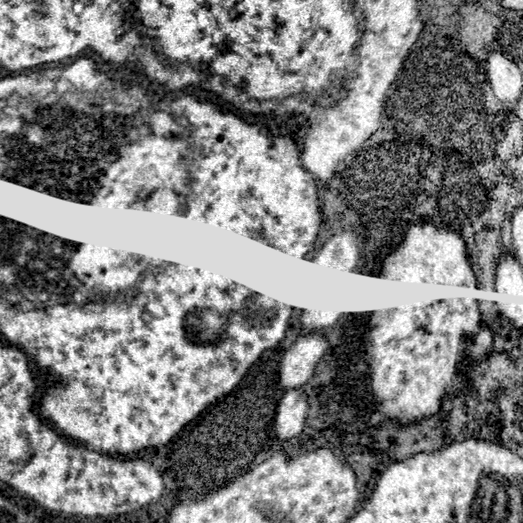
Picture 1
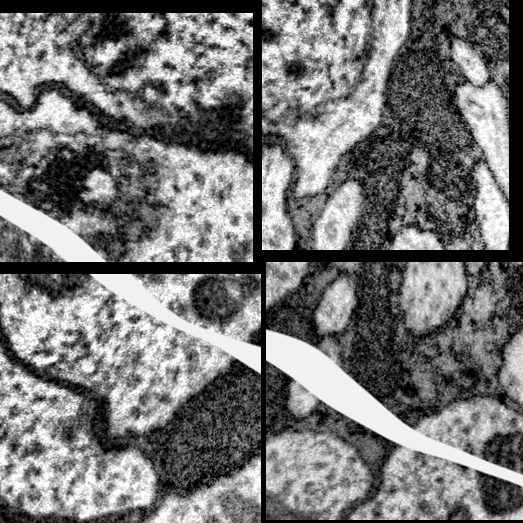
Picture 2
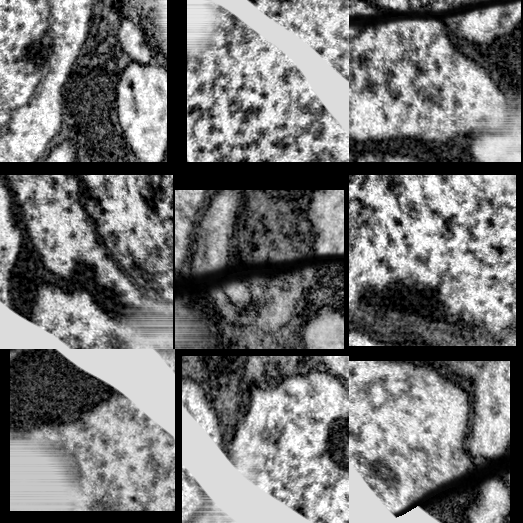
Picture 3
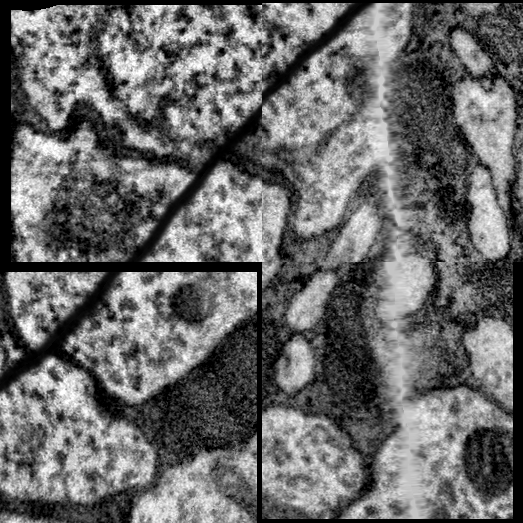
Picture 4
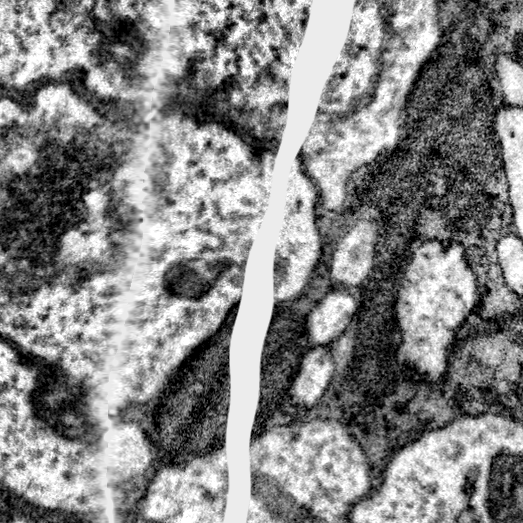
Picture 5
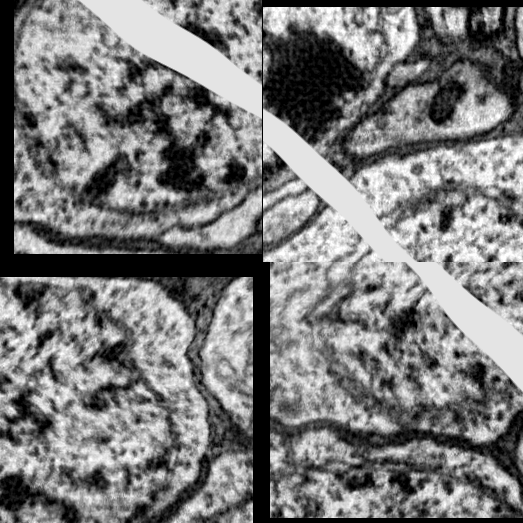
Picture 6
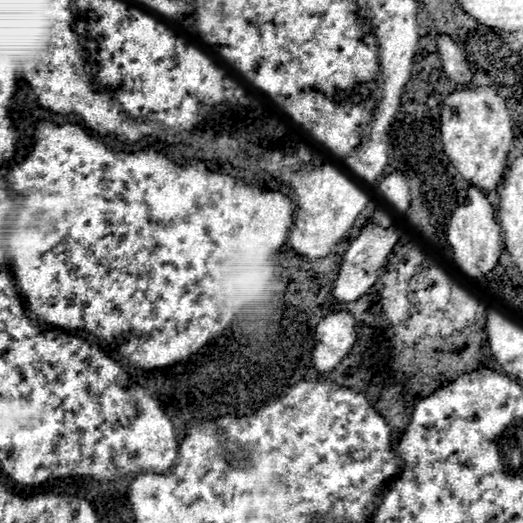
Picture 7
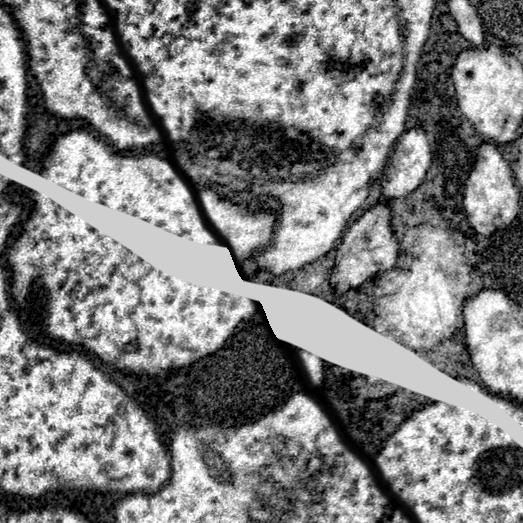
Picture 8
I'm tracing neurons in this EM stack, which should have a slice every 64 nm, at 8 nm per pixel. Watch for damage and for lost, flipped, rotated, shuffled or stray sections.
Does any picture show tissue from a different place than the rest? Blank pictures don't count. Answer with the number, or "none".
6

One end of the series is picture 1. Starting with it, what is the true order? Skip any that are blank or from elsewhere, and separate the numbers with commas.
1, 5, 2, 4, 3, 7, 8

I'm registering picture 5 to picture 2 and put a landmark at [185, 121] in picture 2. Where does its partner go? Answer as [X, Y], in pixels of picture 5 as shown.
[178, 105]

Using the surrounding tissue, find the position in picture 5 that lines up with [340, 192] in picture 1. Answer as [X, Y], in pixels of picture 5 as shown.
[346, 198]

